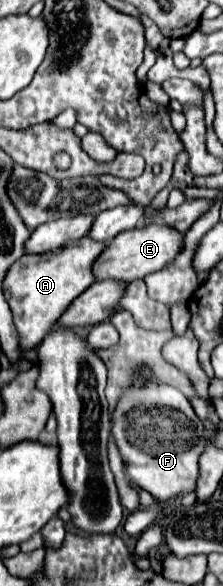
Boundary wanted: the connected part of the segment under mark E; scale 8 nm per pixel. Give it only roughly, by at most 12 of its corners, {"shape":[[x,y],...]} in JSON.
{"shape":[[165,224],[117,234],[91,270],[97,282],[133,282],[179,254]]}

